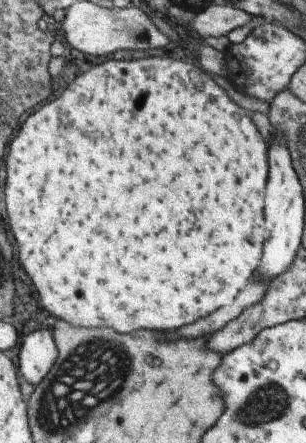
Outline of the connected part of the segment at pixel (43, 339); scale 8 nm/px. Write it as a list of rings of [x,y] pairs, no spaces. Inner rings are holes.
[[[35,330],[21,339],[18,345],[17,373],[27,383],[37,385],[49,373],[57,359],[57,349],[52,332]]]

